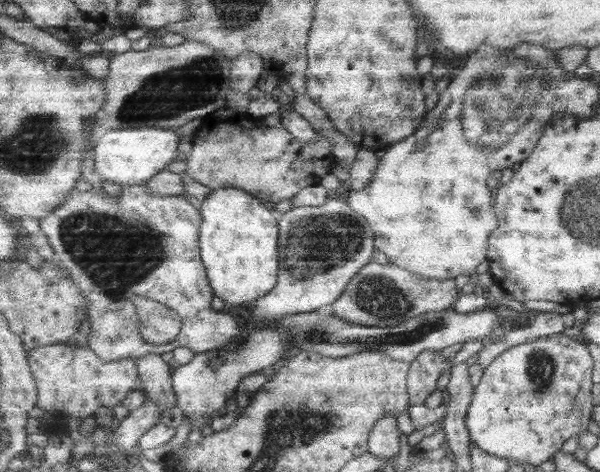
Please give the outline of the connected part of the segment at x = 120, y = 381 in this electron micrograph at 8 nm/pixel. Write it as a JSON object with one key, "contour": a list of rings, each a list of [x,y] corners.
{"contour":[[[52,345],[48,347],[38,347],[34,351],[29,351],[29,361],[33,369],[33,373],[37,379],[40,388],[40,399],[37,407],[49,411],[53,415],[53,419],[48,425],[44,424],[44,430],[50,432],[52,437],[62,437],[70,432],[70,420],[78,420],[82,422],[98,413],[98,409],[102,407],[116,407],[126,401],[126,397],[130,395],[130,391],[142,390],[144,380],[138,368],[136,360],[126,359],[122,361],[114,361],[114,363],[106,363],[98,353],[88,347],[70,347],[70,345]]]}

